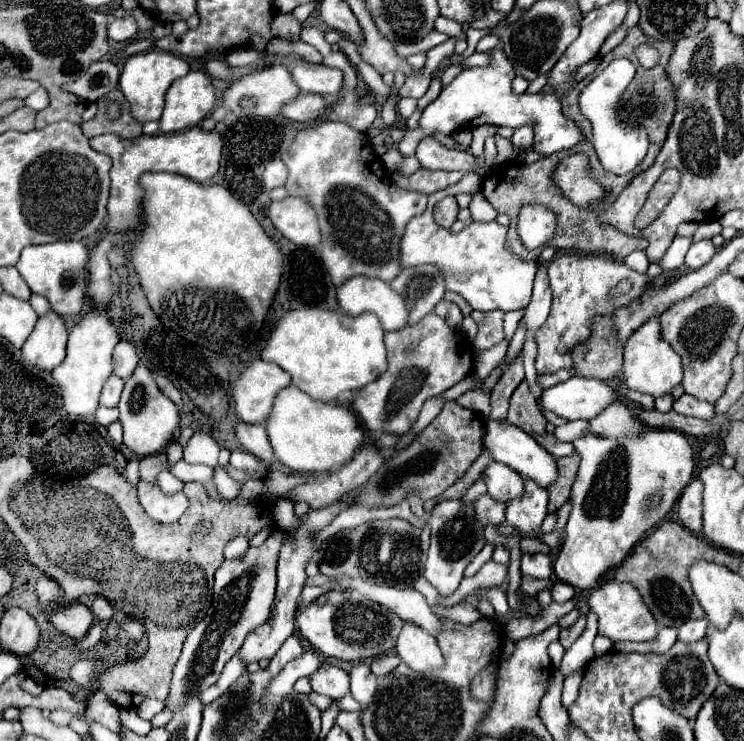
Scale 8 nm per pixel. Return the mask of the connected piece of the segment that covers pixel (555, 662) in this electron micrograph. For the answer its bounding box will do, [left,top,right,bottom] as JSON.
[548,641,565,668]

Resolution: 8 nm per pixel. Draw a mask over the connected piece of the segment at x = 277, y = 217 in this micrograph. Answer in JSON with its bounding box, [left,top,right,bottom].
[268,197,320,247]

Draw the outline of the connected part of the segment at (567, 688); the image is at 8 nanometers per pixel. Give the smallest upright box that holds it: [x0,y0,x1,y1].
[562,671,582,709]

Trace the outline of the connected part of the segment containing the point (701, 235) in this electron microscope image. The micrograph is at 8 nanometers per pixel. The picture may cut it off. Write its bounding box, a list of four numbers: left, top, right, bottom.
[692,221,722,241]

